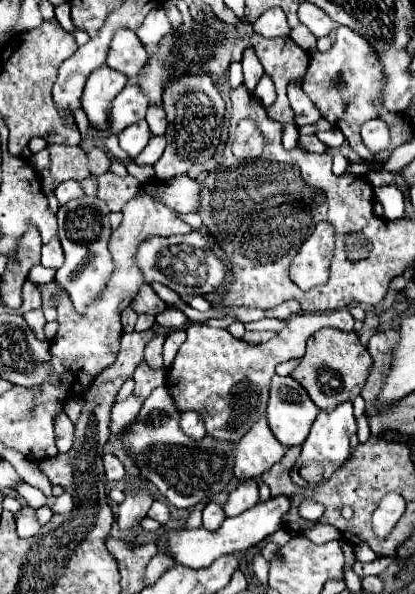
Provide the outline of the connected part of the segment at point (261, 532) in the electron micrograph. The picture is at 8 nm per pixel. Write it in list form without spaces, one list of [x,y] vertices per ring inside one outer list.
[[[276,495],[276,497],[270,497],[268,501],[258,501],[254,507],[246,509],[244,513],[240,513],[236,517],[226,517],[222,521],[222,527],[214,533],[206,531],[206,529],[188,529],[188,531],[176,529],[176,531],[162,533],[156,539],[156,543],[158,543],[158,547],[162,547],[164,543],[170,545],[170,553],[172,553],[174,561],[180,565],[186,565],[192,569],[210,567],[210,563],[214,563],[220,555],[244,553],[246,549],[264,541],[268,535],[276,533],[284,525],[284,517],[288,511],[290,511],[290,499],[286,495]]]

